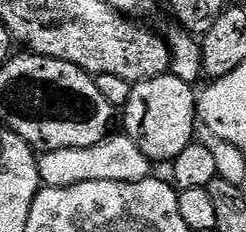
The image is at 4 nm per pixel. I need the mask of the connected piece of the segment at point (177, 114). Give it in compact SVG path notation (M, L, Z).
M164 73L159 78L147 82L135 82L131 85L128 104L124 108L126 127L124 133L148 156L151 163L173 163L184 148L188 148L195 141L194 122L199 121L198 104L195 87L189 82L180 80L172 73Z

